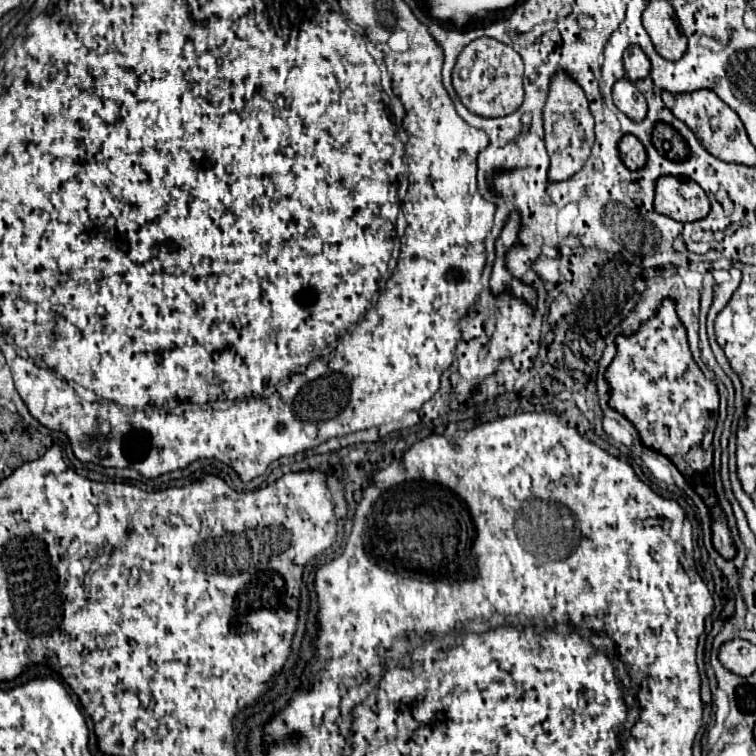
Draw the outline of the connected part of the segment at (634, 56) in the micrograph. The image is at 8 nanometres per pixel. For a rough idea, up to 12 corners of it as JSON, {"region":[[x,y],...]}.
{"region":[[640,47],[624,51],[626,79],[648,77],[650,59]]}

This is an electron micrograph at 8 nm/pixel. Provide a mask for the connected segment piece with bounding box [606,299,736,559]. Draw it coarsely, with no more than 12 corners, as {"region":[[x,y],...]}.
{"region":[[666,299],[616,337],[610,405],[672,459],[736,545],[712,483],[718,389]]}

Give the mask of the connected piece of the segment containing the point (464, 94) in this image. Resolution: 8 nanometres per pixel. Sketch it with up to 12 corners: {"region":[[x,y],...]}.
{"region":[[492,37],[468,43],[452,83],[468,111],[522,105],[522,59]]}

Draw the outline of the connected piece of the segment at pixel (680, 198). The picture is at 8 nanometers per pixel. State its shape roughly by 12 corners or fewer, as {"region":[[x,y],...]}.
{"region":[[690,179],[656,181],[656,213],[700,221],[710,213],[702,187]]}

